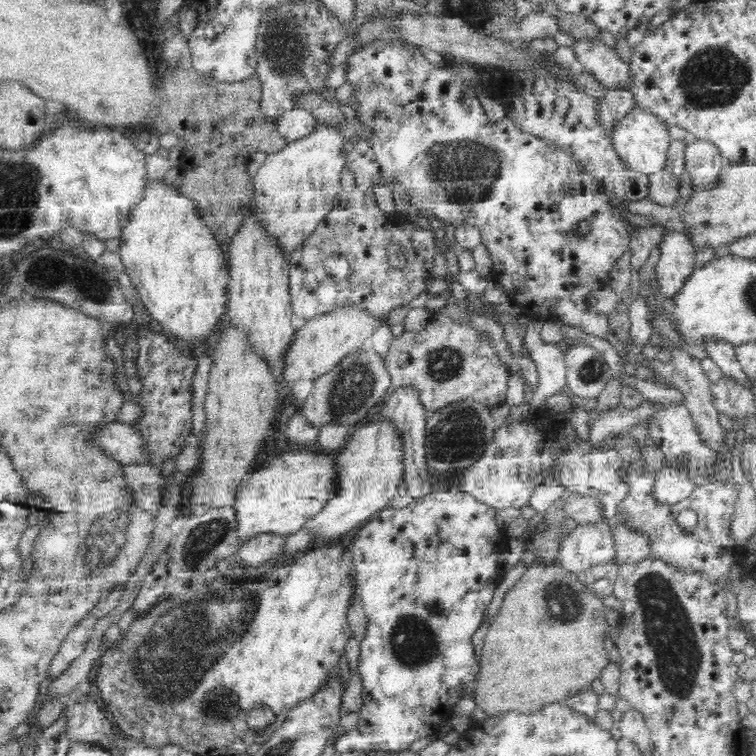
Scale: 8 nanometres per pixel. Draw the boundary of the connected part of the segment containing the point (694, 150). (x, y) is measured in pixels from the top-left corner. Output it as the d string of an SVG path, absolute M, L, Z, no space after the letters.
M699 139L687 144L685 171L690 174L694 191L717 187L725 166L726 162L716 144Z

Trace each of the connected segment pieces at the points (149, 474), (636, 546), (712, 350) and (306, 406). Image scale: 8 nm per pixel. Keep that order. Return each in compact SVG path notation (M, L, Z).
M150 463L123 465L124 477L130 483L135 504L154 515L162 506L162 495L166 478L162 467Z
M615 516L606 519L606 523L612 533L615 552L613 560L616 563L625 565L640 562L649 556L649 542L644 534L637 533L626 525L620 524Z
M706 339L702 342L702 347L704 348L704 355L710 357L725 375L734 377L736 381L740 380L746 387L749 387L747 376L741 369L734 350L735 344L726 340Z
M374 347L370 350L358 349L314 380L310 394L300 405L300 412L311 420L315 428L334 424L354 429L366 423L376 412L376 404L392 391L391 382L386 361Z

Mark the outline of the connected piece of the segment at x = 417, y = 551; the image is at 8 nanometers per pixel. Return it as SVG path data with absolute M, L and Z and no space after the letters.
M452 488L440 492L440 494L425 494L424 498L428 498L428 506L432 510L422 510L422 498L415 498L411 504L405 508L392 508L388 506L382 509L378 514L375 514L368 522L364 523L357 532L352 542L349 544L349 552L352 554L352 560L355 568L355 580L358 594L361 597L362 606L366 611L368 618L368 635L366 640L360 642L360 656L358 659L359 674L362 678L363 690L362 699L363 706L359 710L360 720L357 726L347 733L350 736L343 736L343 732L339 733L336 739L336 752L354 752L354 750L370 750L374 751L406 751L415 740L426 738L426 736L435 736L440 728L440 724L449 722L449 719L454 715L454 706L462 700L462 696L468 692L474 696L478 689L480 679L480 664L476 658L476 650L470 644L472 634L476 632L486 616L486 610L492 602L492 596L498 588L503 575L500 573L501 567L498 564L500 554L508 552L510 547L508 543L511 540L506 527L498 526L496 522L496 512L498 509L495 506L490 506L488 503L480 502L467 492L454 490Z

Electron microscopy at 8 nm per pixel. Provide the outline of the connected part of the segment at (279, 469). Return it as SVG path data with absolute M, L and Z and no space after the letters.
M284 454L274 460L268 468L254 472L246 482L242 482L240 496L234 504L236 508L238 544L240 548L264 532L288 536L303 528L304 523L316 516L335 494L334 454Z

